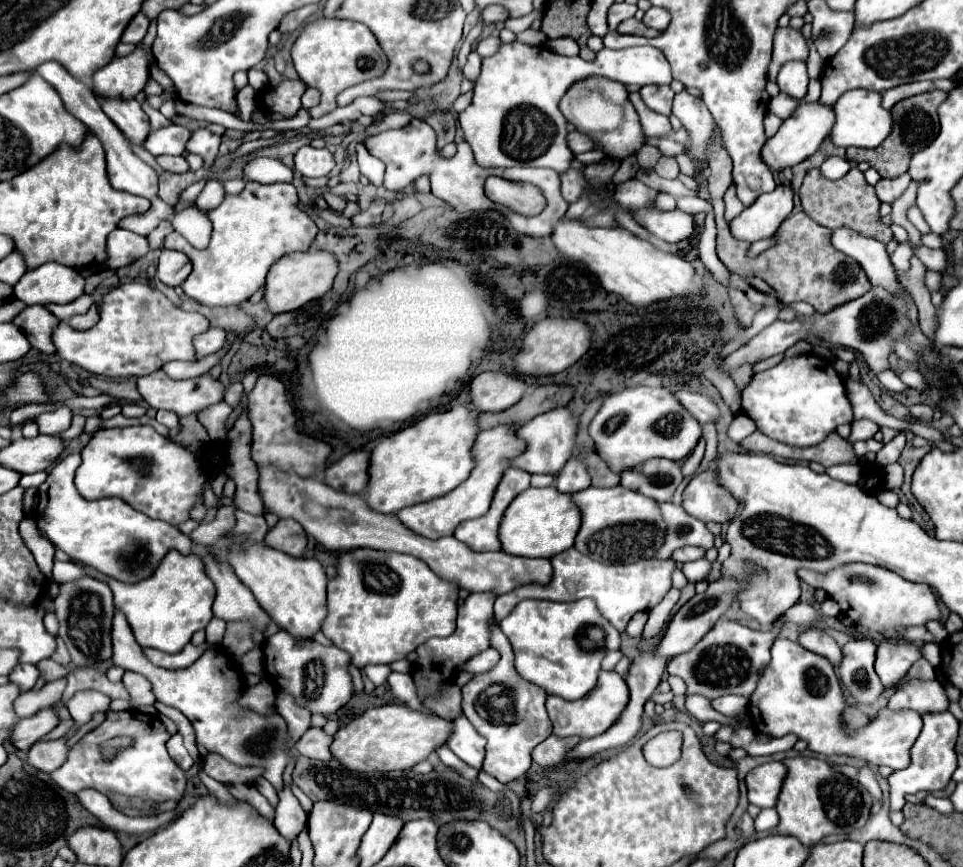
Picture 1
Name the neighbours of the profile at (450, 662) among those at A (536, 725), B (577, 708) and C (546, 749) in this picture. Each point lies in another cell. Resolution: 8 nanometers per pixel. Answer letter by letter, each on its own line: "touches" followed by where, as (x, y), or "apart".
A: touches (489, 634)
B: apart
C: apart

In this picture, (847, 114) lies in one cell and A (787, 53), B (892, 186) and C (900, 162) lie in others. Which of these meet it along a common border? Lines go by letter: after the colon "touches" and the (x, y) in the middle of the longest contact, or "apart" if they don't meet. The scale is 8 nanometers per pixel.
A: apart
B: apart
C: touches (882, 141)

